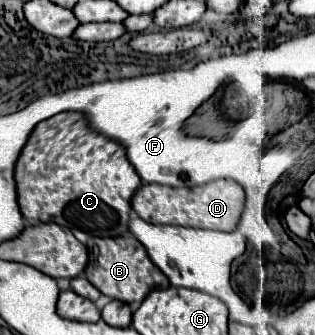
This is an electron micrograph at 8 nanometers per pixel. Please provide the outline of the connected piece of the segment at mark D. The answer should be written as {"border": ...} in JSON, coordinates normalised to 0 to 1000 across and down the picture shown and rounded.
{"border":[[[689,534],[657,552],[581,564],[581,558],[530,558],[530,552],[454,552],[429,570],[416,612],[448,654],[473,654],[479,666],[524,672],[587,672],[587,678],[638,678],[638,684],[689,684],[689,690],[740,690],[759,666],[778,570],[759,546],[733,534]]]}

